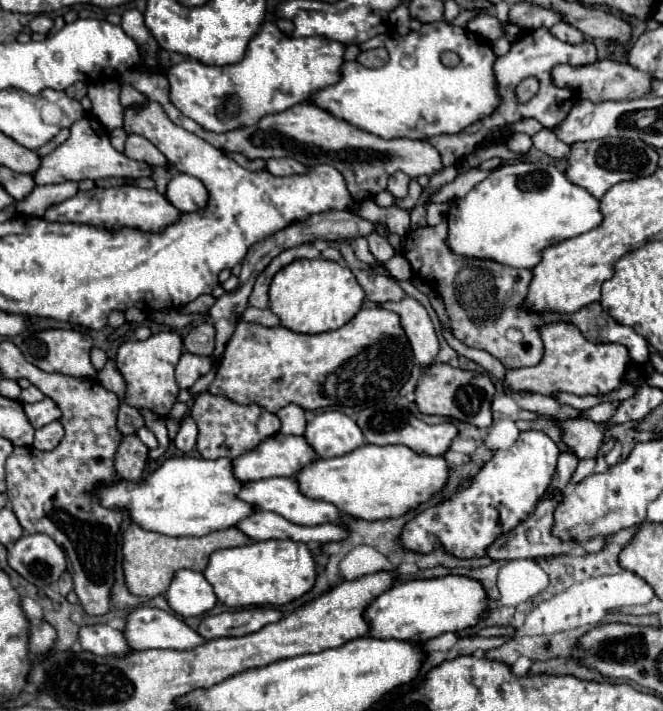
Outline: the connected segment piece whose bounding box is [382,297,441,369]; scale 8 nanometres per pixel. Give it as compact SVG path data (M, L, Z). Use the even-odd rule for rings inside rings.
M405 297L401 302L385 302L382 307L399 313L401 325L409 337L415 361L423 369L427 369L435 361L441 347L439 347L435 325L429 313L425 311L425 307L411 297Z

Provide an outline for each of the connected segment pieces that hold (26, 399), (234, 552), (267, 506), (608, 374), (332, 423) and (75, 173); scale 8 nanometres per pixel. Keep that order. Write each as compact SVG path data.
M29 387L29 389L23 389L23 393L19 395L19 401L21 403L35 403L35 401L41 401L45 395L37 389L37 387Z
M259 541L245 547L221 549L209 557L209 565L203 571L205 579L213 585L213 591L221 603L233 609L241 607L281 607L299 599L315 585L315 561L305 543L297 541Z
M271 477L271 479L261 479L261 481L253 481L253 483L245 483L243 489L239 491L239 499L255 505L257 509L263 511L273 511L283 515L285 519L289 519L291 523L297 525L321 525L321 523L337 523L341 517L341 511L325 501L319 499L309 499L307 495L301 493L297 479L293 477Z
M557 321L543 325L539 329L541 341L545 343L545 357L535 367L523 367L523 369L507 369L507 385L515 391L533 391L541 395L551 395L553 391L567 391L573 395L597 395L597 393L609 393L613 389L619 389L623 385L623 373L629 365L629 353L623 345L617 343L591 343L587 341L581 331L569 323L569 321Z
M325 411L307 423L305 439L323 459L347 455L365 445L365 435L357 423L341 411Z
M87 115L85 119L73 123L71 135L63 145L59 145L47 157L41 157L41 167L33 177L37 185L49 185L49 183L65 183L65 181L81 181L81 179L91 179L91 181L105 177L137 179L151 175L153 175L153 167L149 163L129 159L125 153L115 151L109 143L109 137L105 135L105 127L93 115Z

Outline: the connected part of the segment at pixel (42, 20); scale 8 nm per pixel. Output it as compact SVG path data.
M37 15L37 17L31 19L29 27L31 27L31 31L35 31L35 33L47 33L47 31L51 31L51 27L53 27L53 19L47 17L47 15Z

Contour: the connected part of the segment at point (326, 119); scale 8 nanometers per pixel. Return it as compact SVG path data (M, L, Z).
M129 69L119 77L119 83L131 83L137 91L141 91L145 97L157 101L163 105L165 113L171 117L171 121L175 125L185 127L187 131L203 137L205 141L209 141L211 145L215 145L217 149L225 151L225 153L243 153L251 159L261 157L261 159L281 159L281 157L291 157L297 159L309 167L313 165L321 165L327 163L331 167L335 167L345 183L347 189L351 193L351 197L355 201L361 201L363 197L375 197L377 193L387 189L387 179L401 171L409 177L419 177L419 175L427 175L433 177L439 171L443 171L443 163L441 163L441 153L429 143L429 141L417 141L417 139L381 139L373 133L367 133L335 115L331 115L329 111L317 107L317 105L309 105L309 103L301 103L297 107L291 107L289 111L283 111L281 115L269 115L265 119L261 119L261 123L257 123L257 127L245 127L241 131L231 131L231 133L209 133L203 131L193 119L181 115L173 103L169 103L169 81L163 73L143 73L139 69Z

